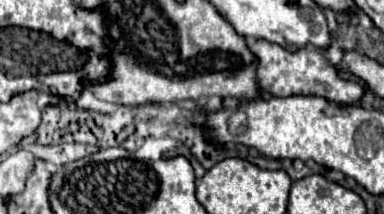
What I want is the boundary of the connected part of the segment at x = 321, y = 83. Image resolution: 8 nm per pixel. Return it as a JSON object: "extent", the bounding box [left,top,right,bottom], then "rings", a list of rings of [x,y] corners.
{"extent":[250,39,364,105],"rings":[[[256,39],[254,43],[250,43],[250,51],[260,61],[260,65],[258,65],[260,89],[268,91],[276,97],[316,95],[316,97],[326,97],[328,101],[334,101],[334,103],[352,105],[364,95],[364,85],[352,83],[352,81],[342,81],[340,75],[334,71],[334,67],[324,57],[324,53],[310,43],[306,47],[300,47],[298,51],[288,51],[266,39]]]}

